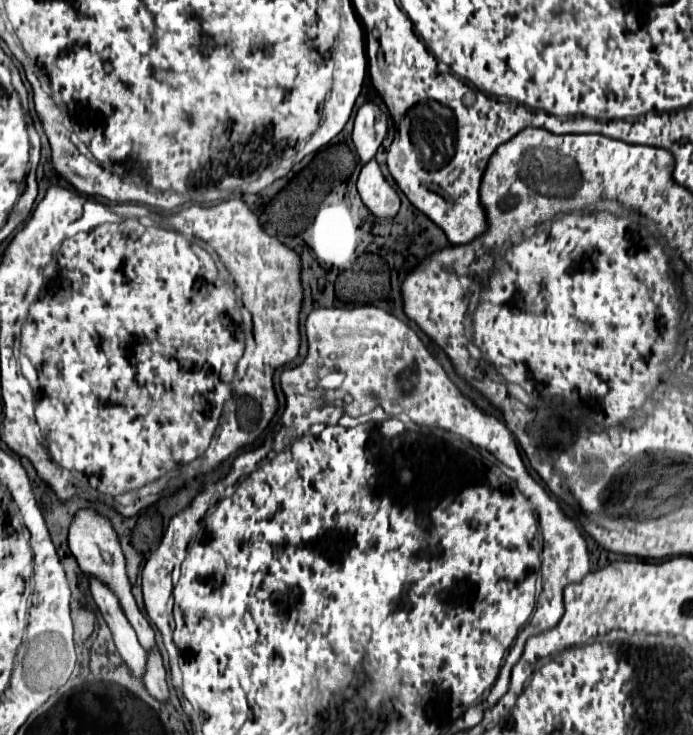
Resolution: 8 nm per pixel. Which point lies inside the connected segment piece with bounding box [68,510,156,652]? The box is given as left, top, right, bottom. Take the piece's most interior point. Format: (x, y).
(92, 539)

